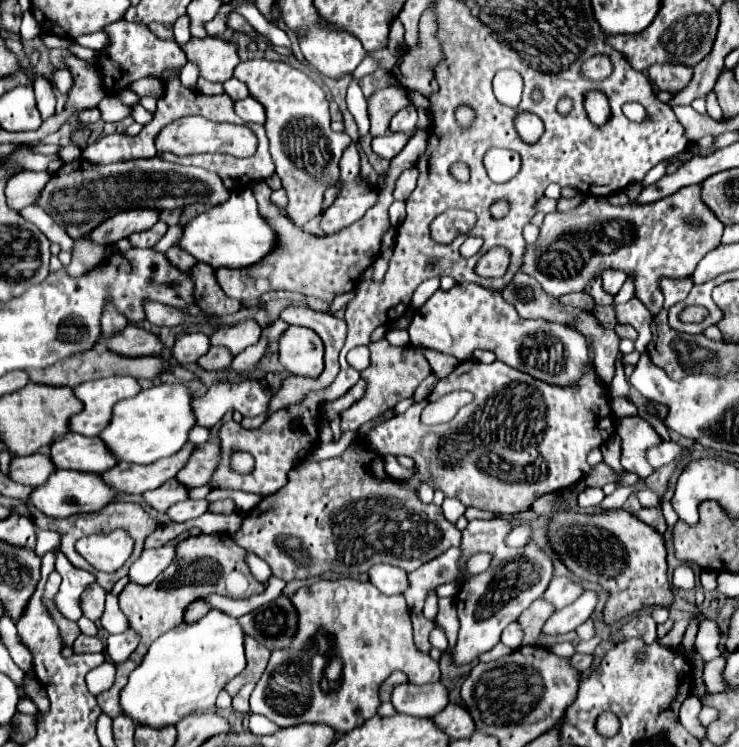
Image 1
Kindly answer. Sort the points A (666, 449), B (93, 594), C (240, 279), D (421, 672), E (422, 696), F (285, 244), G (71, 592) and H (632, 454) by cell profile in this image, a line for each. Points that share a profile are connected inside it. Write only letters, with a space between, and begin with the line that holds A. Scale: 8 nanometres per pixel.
A
B
C F
D
E
G
H

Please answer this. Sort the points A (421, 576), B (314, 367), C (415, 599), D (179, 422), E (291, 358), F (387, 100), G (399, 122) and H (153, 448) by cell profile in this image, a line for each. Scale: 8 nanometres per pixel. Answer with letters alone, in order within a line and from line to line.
A C
B E
D H
F
G

